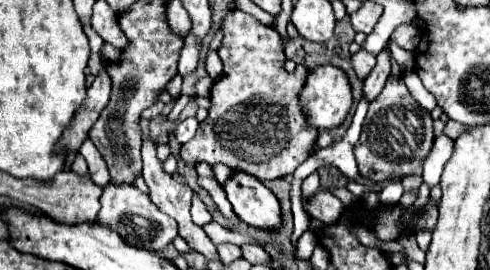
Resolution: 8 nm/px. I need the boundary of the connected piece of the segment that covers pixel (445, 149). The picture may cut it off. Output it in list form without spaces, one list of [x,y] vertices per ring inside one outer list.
[[[440,135],[440,137],[436,137],[432,151],[430,151],[428,157],[424,159],[422,179],[424,179],[424,183],[426,183],[430,189],[440,183],[442,169],[444,169],[446,161],[448,161],[450,155],[452,155],[452,147],[454,147],[454,141],[452,141],[448,135]]]

